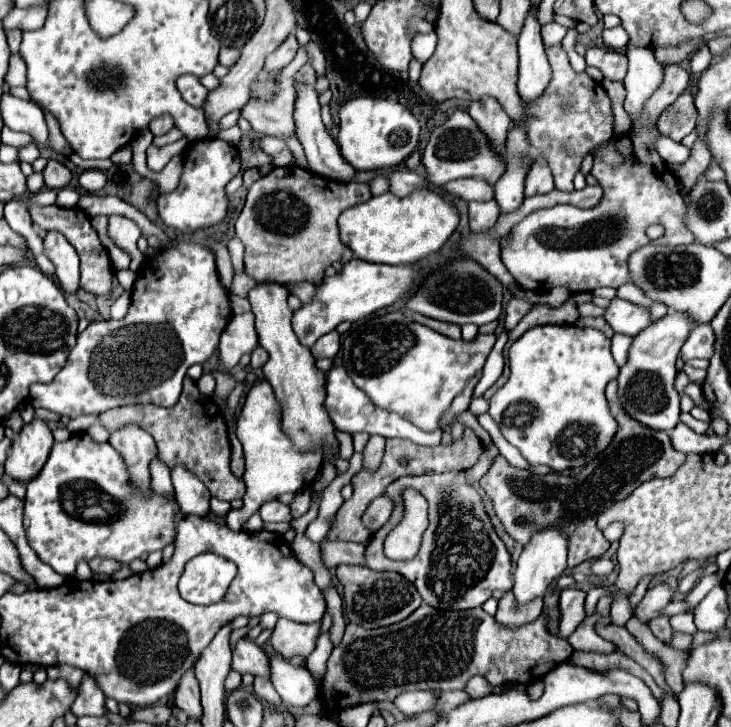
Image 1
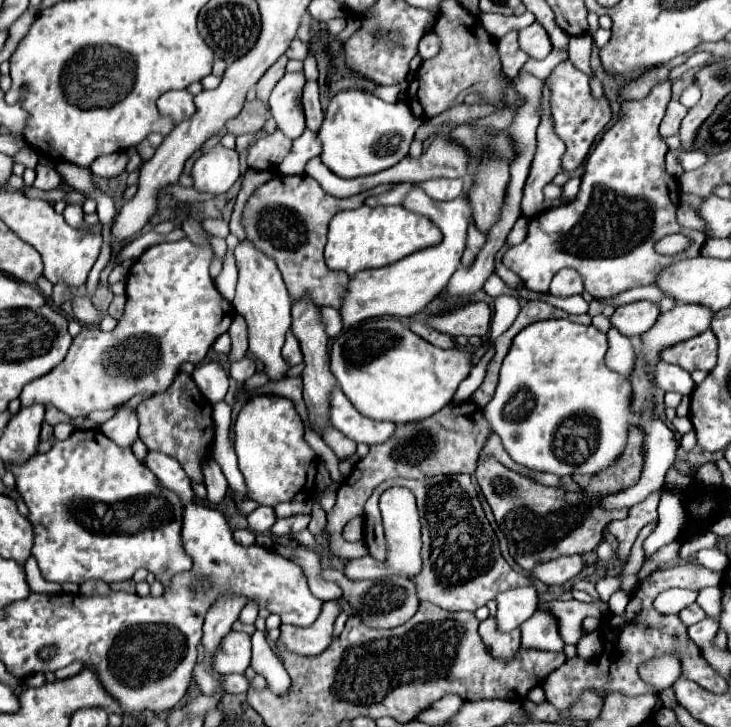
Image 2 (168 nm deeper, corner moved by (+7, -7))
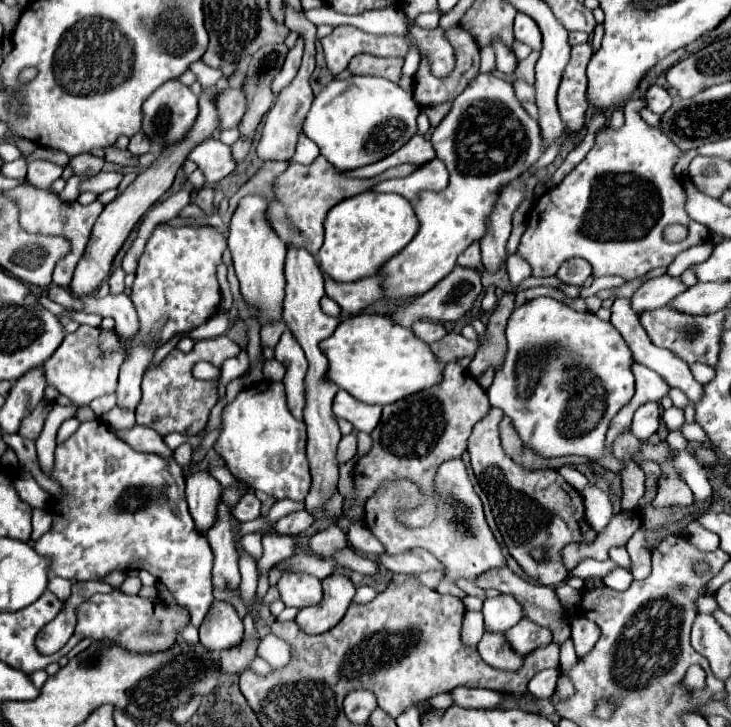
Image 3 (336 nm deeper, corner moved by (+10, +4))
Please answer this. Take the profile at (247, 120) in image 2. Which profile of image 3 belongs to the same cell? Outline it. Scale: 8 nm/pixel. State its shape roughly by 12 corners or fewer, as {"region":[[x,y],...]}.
{"region":[[242,90],[216,96],[220,128],[236,128],[246,112]]}

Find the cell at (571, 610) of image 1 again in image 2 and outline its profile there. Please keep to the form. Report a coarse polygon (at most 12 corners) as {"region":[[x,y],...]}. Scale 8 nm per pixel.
{"region":[[537,609],[521,627],[521,647],[563,651],[555,619]]}

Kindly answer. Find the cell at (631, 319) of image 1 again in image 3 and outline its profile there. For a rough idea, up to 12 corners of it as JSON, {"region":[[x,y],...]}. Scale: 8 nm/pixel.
{"region":[[658,276],[630,298],[634,312],[670,304],[686,286]]}

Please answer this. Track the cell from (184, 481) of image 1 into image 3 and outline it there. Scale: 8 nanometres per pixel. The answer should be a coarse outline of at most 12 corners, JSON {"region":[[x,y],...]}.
{"region":[[146,426],[116,432],[138,452],[158,454],[166,460],[172,450],[164,438]]}

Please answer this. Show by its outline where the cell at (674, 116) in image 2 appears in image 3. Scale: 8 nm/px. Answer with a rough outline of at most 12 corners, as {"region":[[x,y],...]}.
{"region":[[658,84],[648,88],[648,110],[662,116],[672,96]]}

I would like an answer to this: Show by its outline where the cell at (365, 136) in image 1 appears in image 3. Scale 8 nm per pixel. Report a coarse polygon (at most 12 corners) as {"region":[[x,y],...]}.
{"region":[[376,76],[332,80],[304,134],[342,172],[416,134],[412,92]]}

